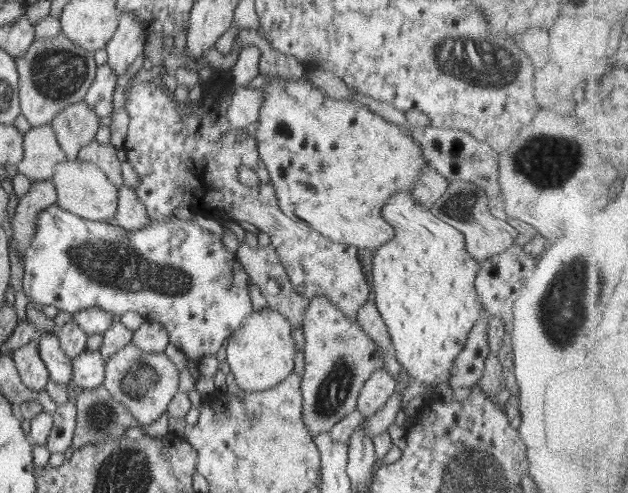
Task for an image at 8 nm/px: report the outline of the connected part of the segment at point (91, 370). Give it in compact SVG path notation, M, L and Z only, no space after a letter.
M85 350L72 358L73 378L71 386L94 389L101 386L105 378L103 355L100 351Z

